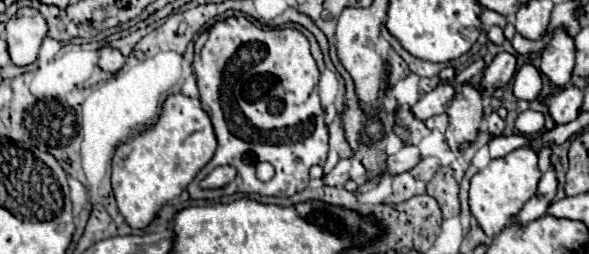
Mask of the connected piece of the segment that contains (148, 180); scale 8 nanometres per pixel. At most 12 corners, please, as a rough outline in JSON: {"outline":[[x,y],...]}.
{"outline":[[200,100],[160,120],[112,158],[120,214],[146,228],[210,162]]}

